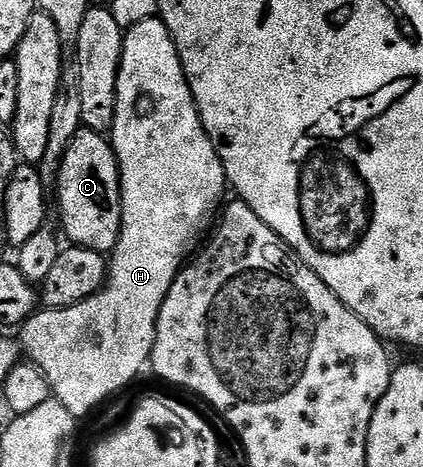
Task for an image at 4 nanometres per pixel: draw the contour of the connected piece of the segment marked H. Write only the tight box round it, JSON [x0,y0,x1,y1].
[18,16,229,419]

